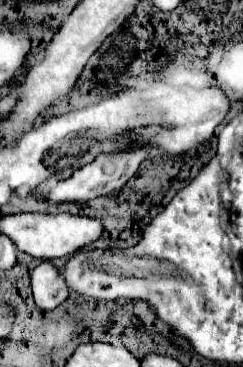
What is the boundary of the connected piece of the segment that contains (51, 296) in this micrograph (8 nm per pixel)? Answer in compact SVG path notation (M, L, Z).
M47 261L33 269L31 289L33 289L35 305L43 311L55 309L57 305L61 305L69 297L67 285L65 285L63 277L59 275L59 269Z

